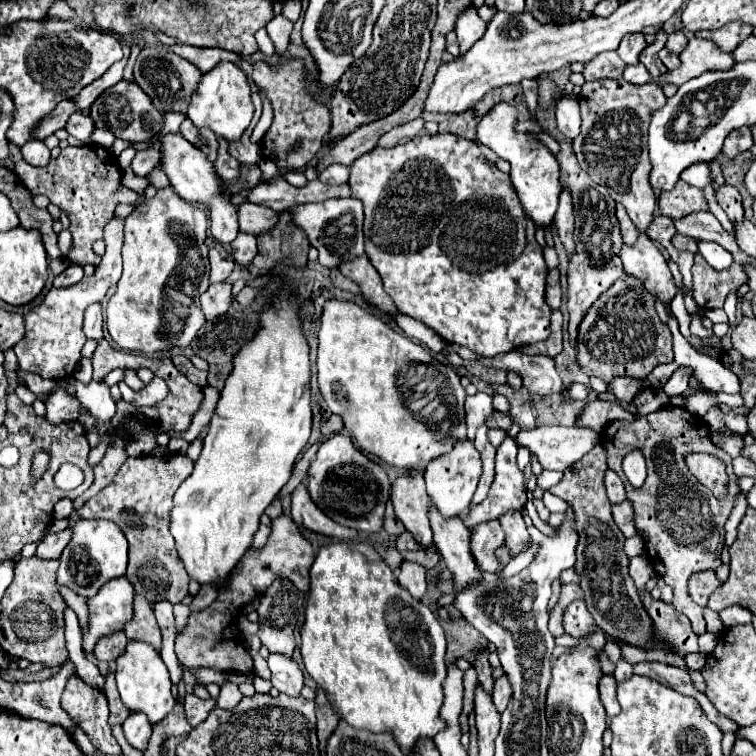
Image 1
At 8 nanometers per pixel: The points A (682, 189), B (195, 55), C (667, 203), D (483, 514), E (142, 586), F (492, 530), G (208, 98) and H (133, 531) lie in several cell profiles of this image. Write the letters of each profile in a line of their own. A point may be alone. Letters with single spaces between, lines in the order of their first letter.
A C
B
D
E H
F
G

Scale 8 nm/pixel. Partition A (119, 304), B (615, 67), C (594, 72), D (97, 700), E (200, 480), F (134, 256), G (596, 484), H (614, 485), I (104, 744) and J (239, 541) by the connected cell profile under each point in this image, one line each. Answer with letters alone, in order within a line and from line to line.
A F
B C
D I
E J
G
H

